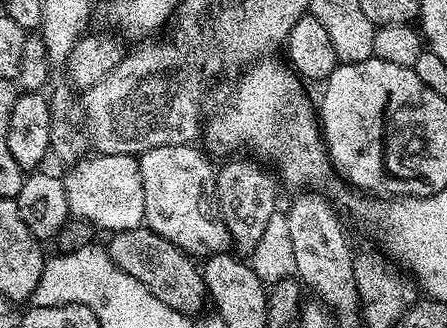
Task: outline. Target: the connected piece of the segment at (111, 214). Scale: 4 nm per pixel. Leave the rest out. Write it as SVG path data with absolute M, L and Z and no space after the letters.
M89 154L77 161L68 169L69 173L64 173L63 179L65 189L67 190L67 202L69 203L70 213L78 220L89 220L94 226L94 229L101 230L106 228L106 233L122 232L123 230L131 230L132 228L140 228L145 224L145 199L143 198L143 178L141 177L141 166L136 156L128 156L127 154Z

